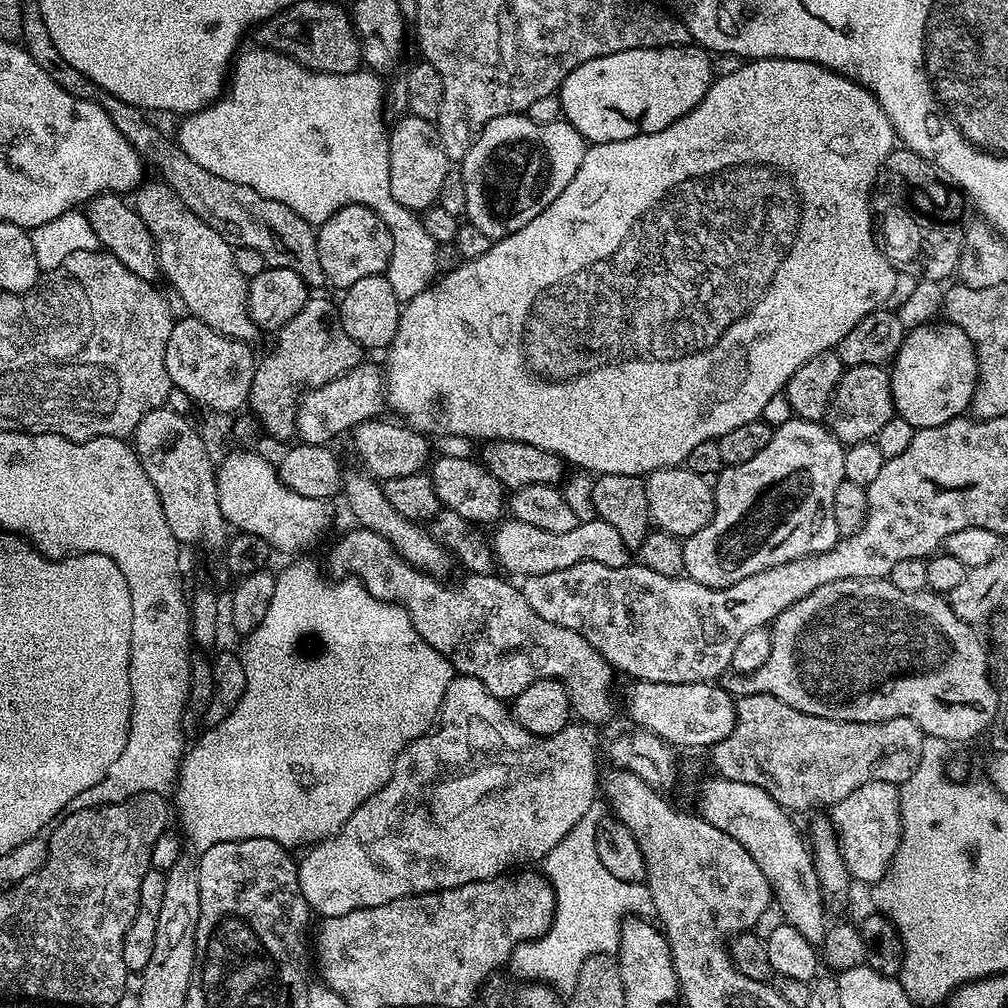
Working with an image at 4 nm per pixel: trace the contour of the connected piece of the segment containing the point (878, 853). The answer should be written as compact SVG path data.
M866 782L866 786L858 786L854 794L846 794L842 802L831 805L830 812L849 877L853 881L861 880L867 886L875 886L891 868L900 845L902 818L899 787L890 782Z

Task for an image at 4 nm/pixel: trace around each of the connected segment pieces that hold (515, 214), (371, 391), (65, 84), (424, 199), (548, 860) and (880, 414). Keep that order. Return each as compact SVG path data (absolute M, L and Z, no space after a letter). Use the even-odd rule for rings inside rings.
M525 114L494 118L494 122L480 131L458 168L466 186L467 223L473 224L493 242L514 234L514 230L522 230L530 218L538 218L538 214L542 214L542 210L546 210L546 206L550 206L550 202L566 190L570 178L578 174L578 166L582 166L585 151L586 141L580 137L578 130L574 130L574 126L563 119L549 125L538 125Z
M362 362L343 380L321 388L309 388L299 397L296 409L296 436L305 444L331 445L335 436L351 433L362 422L375 420L386 408L386 376L376 364Z
M25 3L21 7L20 13L22 14L20 40L26 54L30 54L30 58L34 58L36 65L52 81L58 82L58 86L62 86L62 90L66 90L66 94L70 94L73 98L95 100L100 104L102 110L106 110L106 114L114 122L114 126L118 126L118 130L124 135L126 142L130 142L130 146L134 146L134 150L138 150L145 165L149 169L156 168L157 174L160 175L157 177L172 189L172 193L190 211L198 214L198 218L202 218L202 222L206 222L206 226L210 226L210 230L222 234L225 242L232 245L233 248L258 250L258 254L262 254L264 263L269 268L294 270L294 274L298 274L298 278L302 278L308 283L309 289L320 290L323 289L320 287L325 287L322 262L318 262L316 228L308 224L306 218L294 214L294 210L290 210L290 206L285 206L283 202L274 202L274 198L266 198L262 194L258 194L258 190L250 190L250 186L242 186L238 182L226 182L226 178L218 178L218 174L210 174L210 170L198 166L198 162L191 160L180 149L180 145L176 143L175 139L169 135L168 137L163 136L144 117L147 115L141 109L114 98L114 94L110 94L99 88L94 82L90 82L90 78L86 78L86 74L82 74L80 70L74 70L74 66L70 66L66 62L66 58L62 58L62 54L58 54L58 48L54 46L50 32L46 30L46 22L42 22L39 3Z
M404 114L393 130L391 127L388 153L390 154L390 194L394 194L394 202L417 214L435 205L440 199L442 182L446 182L446 174L450 171L450 161L436 136L435 123L426 118Z
M597 798L578 818L578 826L550 850L550 854L542 861L543 875L548 877L554 890L556 899L556 913L552 919L552 925L537 940L527 940L517 946L512 952L510 968L513 968L524 982L539 982L556 989L561 994L571 994L576 985L576 976L582 970L582 962L594 954L615 953L620 946L620 930L626 918L648 918L653 915L652 895L647 883L631 884L622 882L622 878L614 878L606 866L602 866L602 858L598 858L598 846L596 845L596 827L606 816L606 804L603 799Z
M879 364L854 366L845 371L843 378L838 382L836 393L832 395L826 417L826 427L845 446L871 441L878 434L878 430L882 430L886 422L890 422L895 410L889 369Z

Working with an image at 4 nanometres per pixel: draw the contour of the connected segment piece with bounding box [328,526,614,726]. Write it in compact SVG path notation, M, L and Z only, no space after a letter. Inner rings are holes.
M359 526L353 529L333 546L328 556L329 566L336 571L333 573L340 578L355 578L363 588L370 590L370 594L374 594L374 598L405 608L421 638L445 656L459 675L478 678L490 694L505 702L515 701L516 696L534 682L559 680L568 691L573 713L583 723L601 726L611 718L612 696L608 687L612 684L613 666L602 654L598 654L598 650L594 650L594 646L590 646L590 642L586 642L586 638L582 638L582 634L574 634L574 630L566 630L566 626L546 622L546 618L542 618L542 614L526 602L523 591L512 585L515 583L511 579L497 574L468 574L461 584L444 584L448 582L403 560L398 550L382 538L382 534L374 534L374 530Z

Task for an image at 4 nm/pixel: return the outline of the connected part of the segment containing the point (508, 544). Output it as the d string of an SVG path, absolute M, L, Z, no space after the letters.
M511 518L495 525L490 543L499 567L509 577L527 578L538 574L550 574L554 570L566 570L578 562L602 562L602 566L626 566L630 563L630 546L622 540L622 534L599 518L585 519L566 534L550 534L550 530L538 530L538 526L526 526L521 520Z

